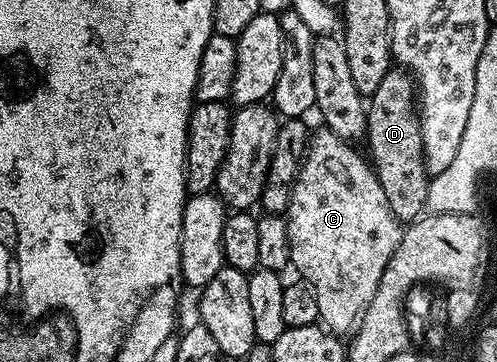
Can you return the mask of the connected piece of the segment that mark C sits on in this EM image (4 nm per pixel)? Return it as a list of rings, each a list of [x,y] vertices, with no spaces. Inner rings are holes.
[[[320,126],[316,132],[311,133],[308,142],[308,151],[302,157],[300,172],[296,175],[296,180],[292,184],[292,197],[288,199],[288,211],[286,219],[288,221],[288,255],[291,267],[297,268],[299,275],[312,285],[314,294],[318,298],[318,310],[323,327],[333,334],[348,334],[355,329],[359,319],[364,315],[365,308],[374,298],[374,290],[378,290],[378,282],[382,282],[382,270],[386,270],[386,262],[394,254],[394,250],[400,244],[402,235],[401,221],[390,210],[390,202],[386,202],[386,194],[382,194],[382,186],[378,182],[375,172],[372,171],[371,163],[363,155],[355,152],[353,145],[347,140],[343,140],[338,134],[334,134],[329,128]]]

